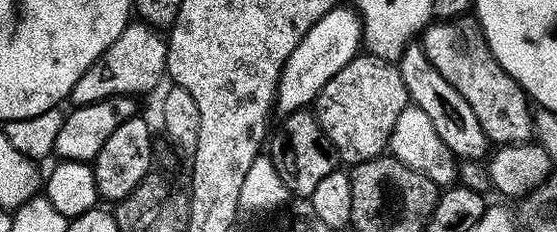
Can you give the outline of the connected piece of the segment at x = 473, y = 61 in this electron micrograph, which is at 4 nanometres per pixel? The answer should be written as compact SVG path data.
M459 19L459 36L451 36L451 48L447 48L447 64L451 64L447 72L443 72L443 68L436 68L437 72L472 107L490 143L502 146L528 143L532 139L534 115L532 109L529 110L530 99L519 83L493 58L476 21Z

